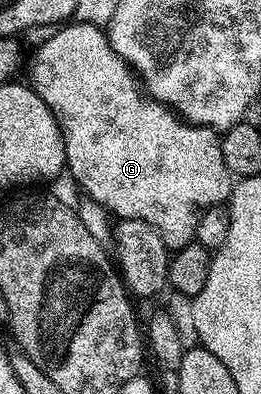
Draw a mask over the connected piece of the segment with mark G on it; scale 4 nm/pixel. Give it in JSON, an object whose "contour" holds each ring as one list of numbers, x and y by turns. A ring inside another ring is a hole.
{"contour":[[68,22,57,27,53,36,48,36,36,48,36,53,32,56,32,65,28,68,27,83,50,106,54,118,60,127,60,133,64,135,64,162,67,175,72,175,76,179,76,184,85,192,87,199,93,204,101,204,107,212,120,220,141,220,151,226,162,238,162,242,170,250,185,248,196,239,198,222,202,219,202,214,211,208,219,208,231,197,234,187,234,177,232,171,226,166,222,159,222,146,220,136,213,129,203,128,201,124,189,124,187,120,181,118,173,112,167,104,161,104,158,100,153,100,147,95,138,79,135,71,128,67,128,63,110,46,108,33,99,24,82,24,79,22]]}

